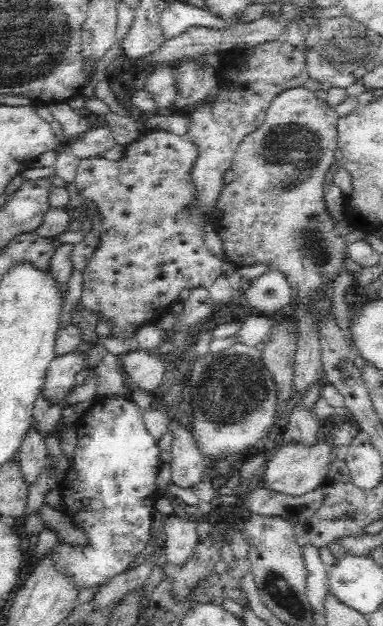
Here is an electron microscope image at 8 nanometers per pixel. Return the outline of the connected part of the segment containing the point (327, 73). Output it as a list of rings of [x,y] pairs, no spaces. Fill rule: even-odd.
[[[307,47],[304,54],[307,71],[310,73],[311,79],[321,83],[325,90],[330,87],[347,88],[357,81],[349,70],[341,71],[338,69],[325,57],[322,57],[315,47]]]

